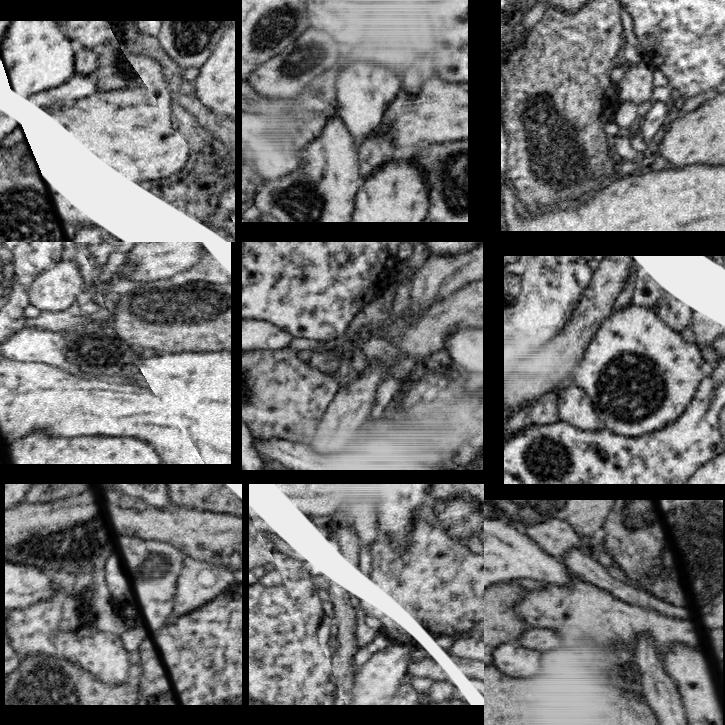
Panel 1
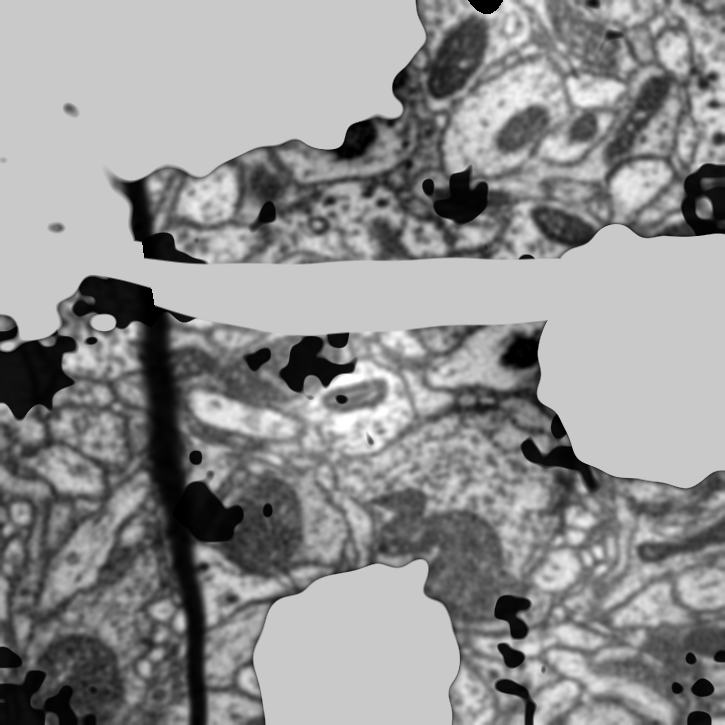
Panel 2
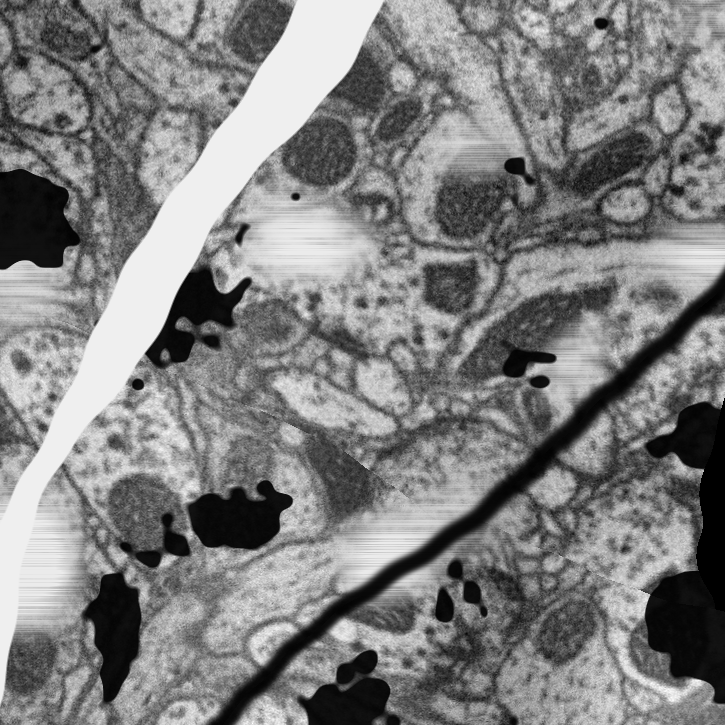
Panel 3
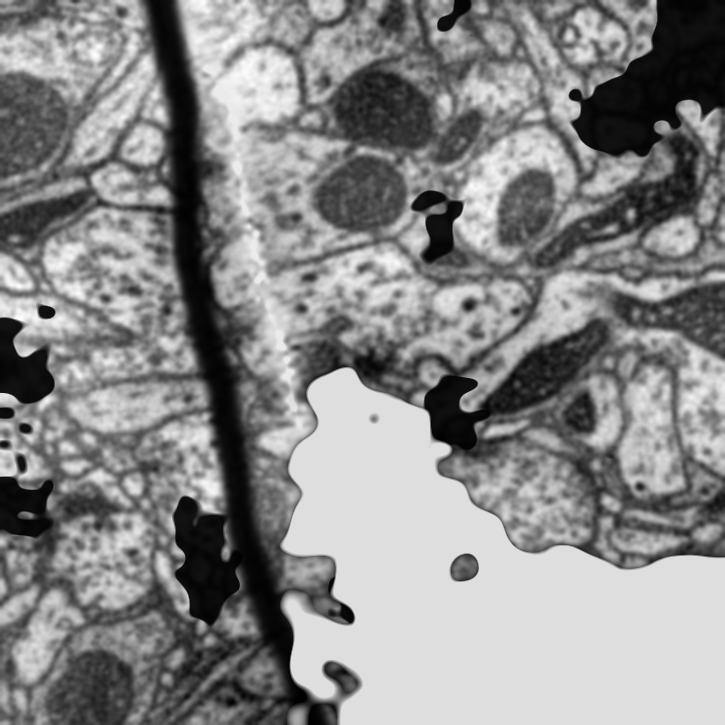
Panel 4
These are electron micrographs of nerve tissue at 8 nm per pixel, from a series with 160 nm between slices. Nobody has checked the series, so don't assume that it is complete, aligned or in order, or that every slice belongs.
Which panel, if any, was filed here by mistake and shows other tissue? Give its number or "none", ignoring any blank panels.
none

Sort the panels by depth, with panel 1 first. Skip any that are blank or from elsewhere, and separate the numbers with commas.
1, 2, 4, 3

